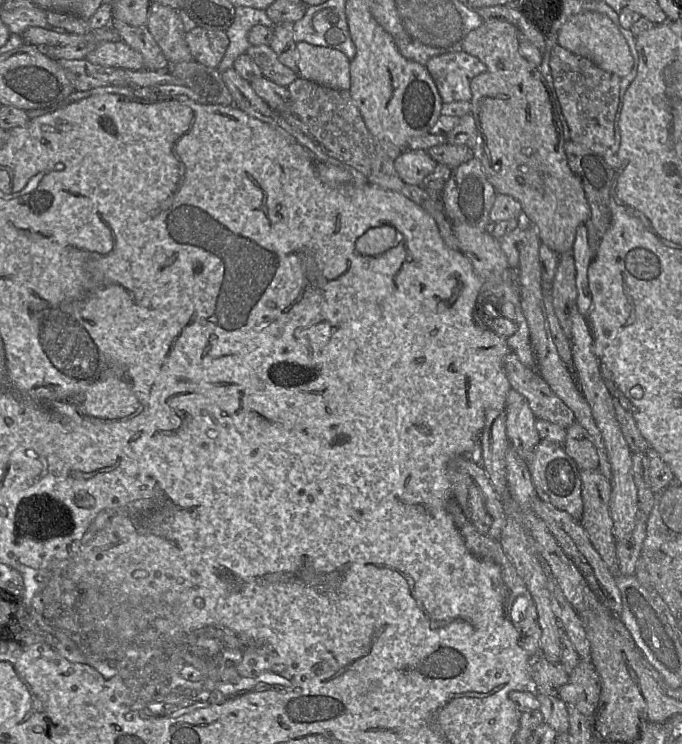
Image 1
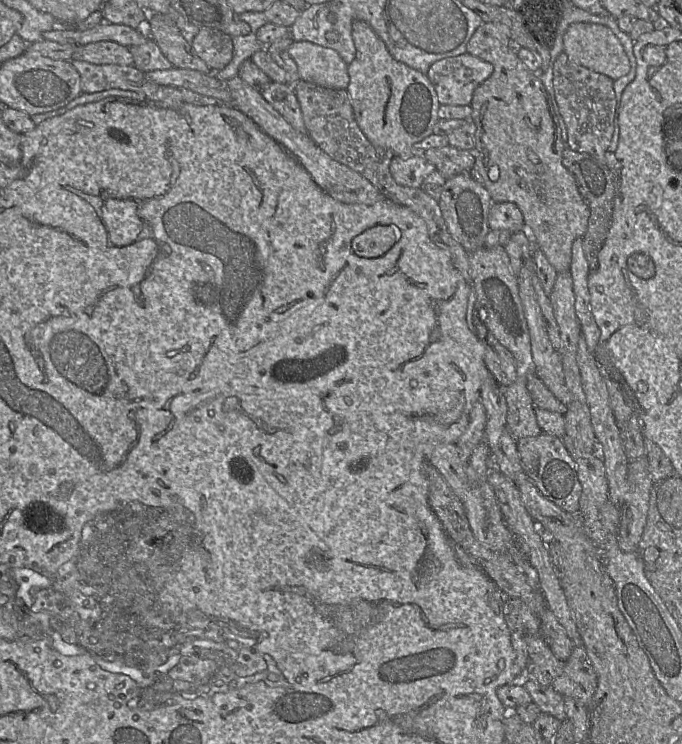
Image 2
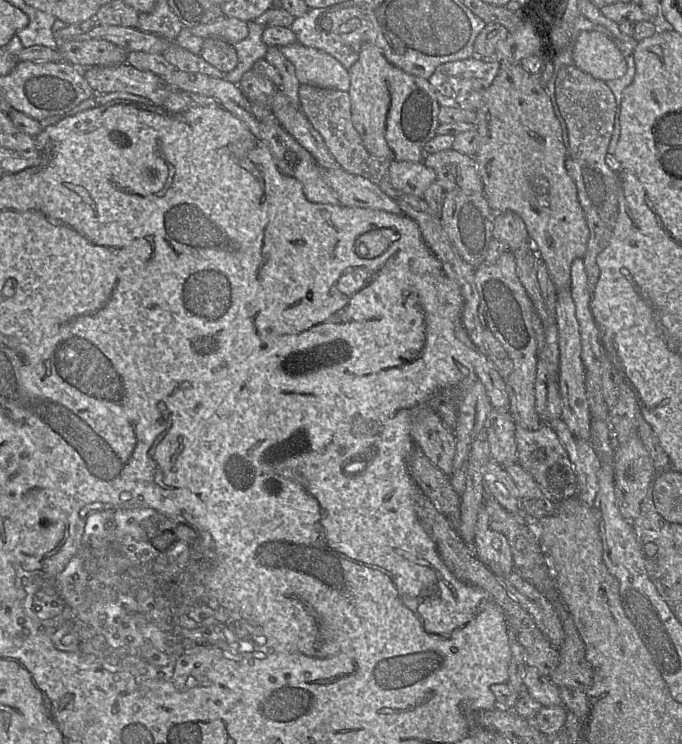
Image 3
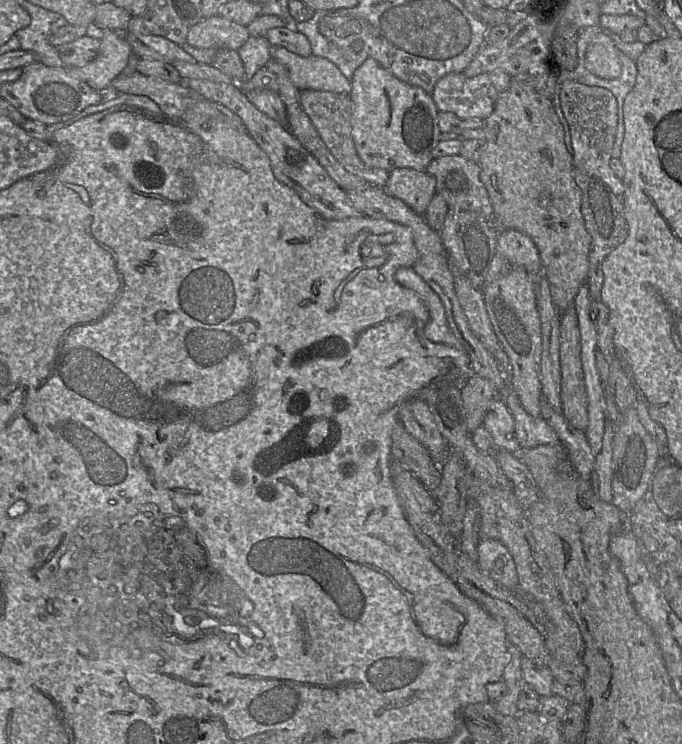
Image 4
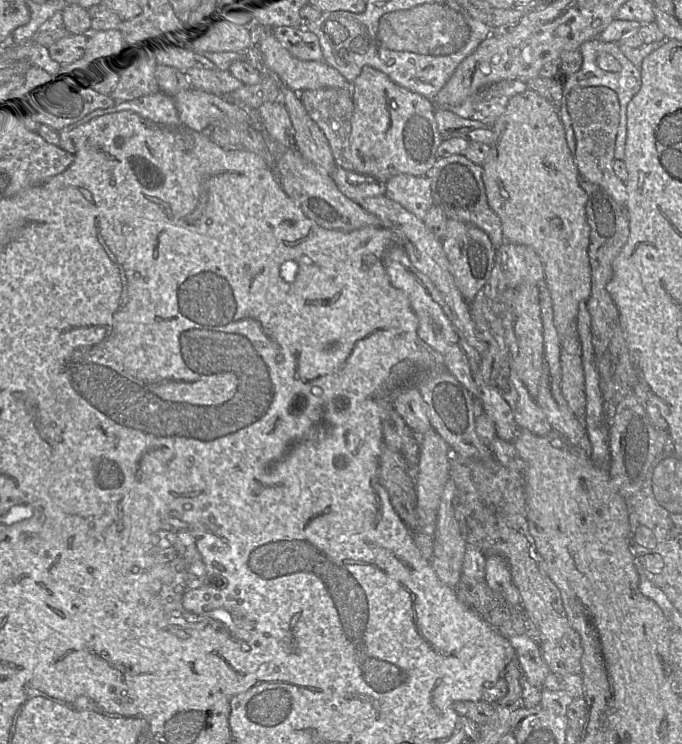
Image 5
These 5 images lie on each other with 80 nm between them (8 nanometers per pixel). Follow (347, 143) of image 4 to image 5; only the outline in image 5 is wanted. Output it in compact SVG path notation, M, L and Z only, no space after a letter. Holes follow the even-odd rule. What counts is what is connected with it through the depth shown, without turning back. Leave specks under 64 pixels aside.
M350 87L349 89L324 88L304 90L298 93L298 95L306 112L321 129L328 140L336 166L353 171L354 166L352 162L349 138L354 105Z

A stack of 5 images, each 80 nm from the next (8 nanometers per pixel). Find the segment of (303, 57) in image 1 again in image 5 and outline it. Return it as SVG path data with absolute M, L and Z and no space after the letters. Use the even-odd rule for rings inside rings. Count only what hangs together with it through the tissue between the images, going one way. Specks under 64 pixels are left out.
M267 30L258 43L265 72L274 73L289 89L304 90L324 88L349 89L350 84L334 68L322 61L303 61L294 58Z

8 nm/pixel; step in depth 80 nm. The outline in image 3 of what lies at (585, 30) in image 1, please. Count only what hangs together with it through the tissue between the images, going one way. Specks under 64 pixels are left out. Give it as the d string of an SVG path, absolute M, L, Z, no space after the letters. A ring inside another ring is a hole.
M582 31L571 46L573 64L596 79L621 78L626 61L615 41L597 31Z

